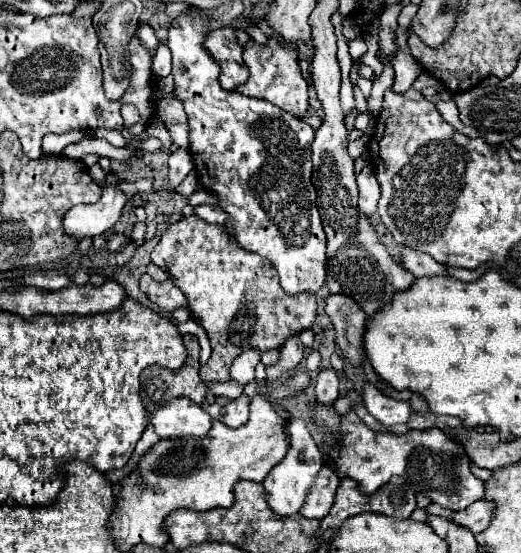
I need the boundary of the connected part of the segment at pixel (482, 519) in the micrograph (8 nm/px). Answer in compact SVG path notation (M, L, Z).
M480 499L478 503L472 503L470 507L466 507L464 511L456 511L452 521L456 525L462 525L462 527L470 529L476 535L476 533L480 533L488 527L490 517L492 517L492 503Z

